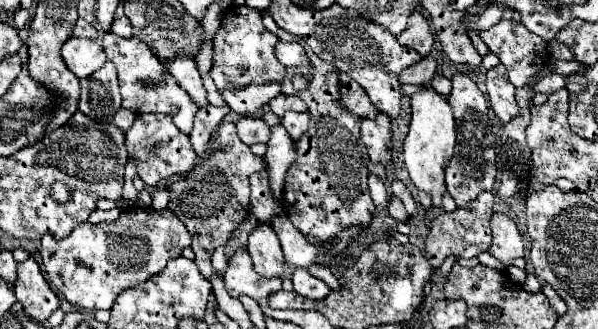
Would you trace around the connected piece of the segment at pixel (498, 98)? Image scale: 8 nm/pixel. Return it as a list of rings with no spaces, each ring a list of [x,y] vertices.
[[[502,63],[486,71],[486,89],[488,89],[490,107],[498,115],[500,123],[508,123],[512,117],[518,115],[518,105],[514,99],[516,87],[508,81],[506,67],[502,67]]]

